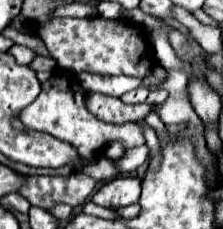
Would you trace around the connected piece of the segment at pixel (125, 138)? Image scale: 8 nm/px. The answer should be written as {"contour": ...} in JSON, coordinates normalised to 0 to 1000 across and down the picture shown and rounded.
{"contour":[[[242,306],[233,332],[206,358],[188,358],[188,402],[170,410],[170,428],[135,463],[117,463],[90,489],[90,507],[117,550],[197,568],[247,603],[323,629],[350,655],[359,699],[430,690],[502,620],[529,620],[556,646],[646,629],[646,594],[637,594],[637,568],[619,541],[601,541],[601,533],[493,541],[493,533],[439,524],[413,489],[395,489],[386,393],[359,376],[359,358],[332,341],[332,323],[314,323],[296,306]]]}

